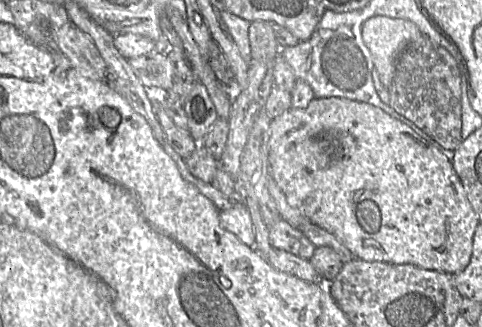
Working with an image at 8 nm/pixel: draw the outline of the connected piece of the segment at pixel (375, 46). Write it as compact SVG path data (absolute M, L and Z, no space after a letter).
M374 16L367 19L362 24L361 34L370 50L379 79L389 90L399 54L423 34L411 21L387 16Z

